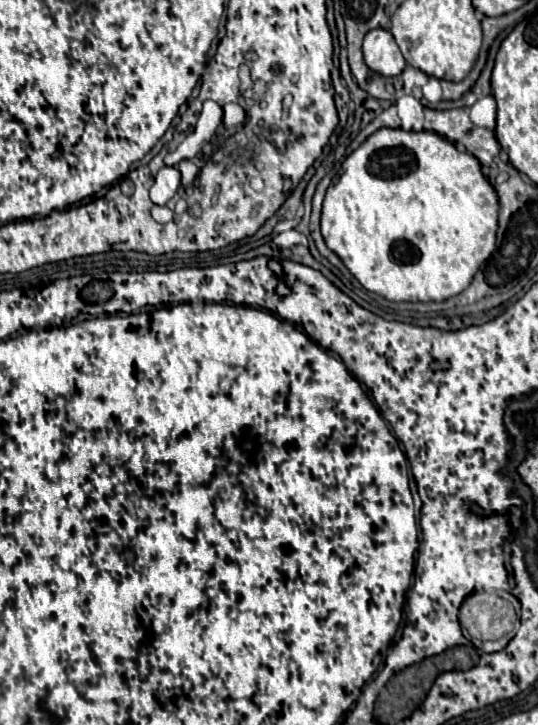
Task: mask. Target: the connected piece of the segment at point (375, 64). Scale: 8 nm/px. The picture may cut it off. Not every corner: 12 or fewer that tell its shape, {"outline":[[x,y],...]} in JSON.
{"outline":[[384,28],[364,36],[366,66],[380,76],[398,76],[406,60]]}

